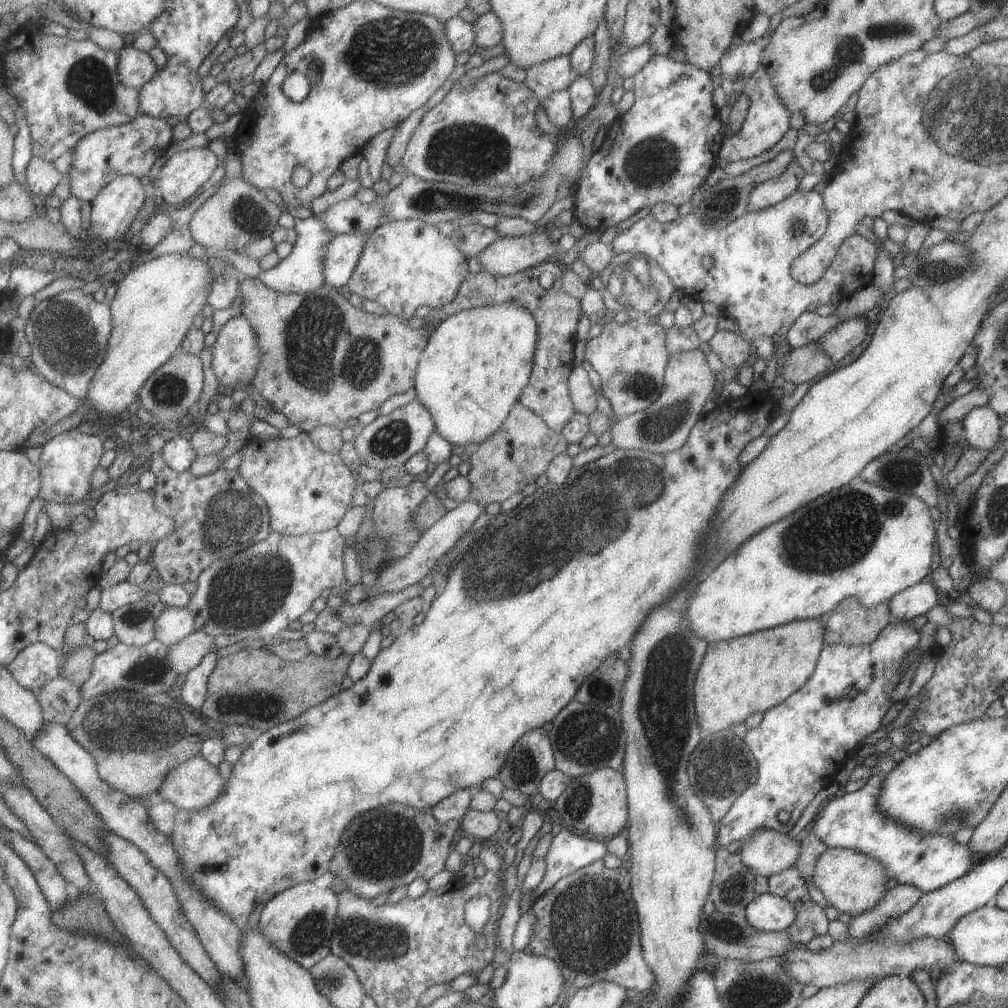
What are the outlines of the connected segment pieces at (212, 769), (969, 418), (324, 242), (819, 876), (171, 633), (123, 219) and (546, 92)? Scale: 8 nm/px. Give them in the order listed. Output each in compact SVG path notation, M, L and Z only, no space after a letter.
M199 754L169 771L169 776L164 780L164 786L160 788L158 797L182 809L201 810L219 799L224 794L225 787L227 787L227 780L221 776L219 768Z
M987 403L964 414L961 424L969 448L983 449L987 452L995 448L999 438L1000 420L998 414Z
M311 216L306 219L294 219L297 238L290 255L272 269L262 271L260 278L271 288L284 293L310 293L319 290L326 284L325 257L329 252L328 246L337 236L321 217Z
M826 847L825 852L818 857L812 874L814 885L822 892L826 901L838 912L846 912L852 917L878 904L886 892L887 880L885 869L877 859L841 847Z
M168 606L155 623L156 639L167 646L176 645L196 629L195 621L191 609Z
M121 175L113 182L105 185L103 190L91 202L91 228L93 234L108 246L113 246L131 226L131 222L141 212L145 200L147 200L145 186L140 177L135 175Z
M565 55L536 64L525 71L525 82L541 101L554 92L568 89L579 78L579 74L574 71L571 57Z

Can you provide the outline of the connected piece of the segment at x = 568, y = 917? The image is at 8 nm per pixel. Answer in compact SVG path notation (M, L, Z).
M601 859L593 861L585 868L562 878L542 897L539 897L533 906L538 918L535 936L524 951L556 960L566 976L567 986L578 990L591 986L597 981L609 981L617 983L624 989L632 988L639 992L643 990L649 992L653 989L654 976L644 959L643 949L639 944L639 928L637 924L623 924L623 922L637 920L633 904L631 904L631 896L629 896L629 872L624 866L608 869L603 866Z

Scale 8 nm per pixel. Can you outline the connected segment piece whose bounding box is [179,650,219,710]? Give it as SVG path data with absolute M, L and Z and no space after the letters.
M216 650L207 653L201 664L186 674L186 680L179 694L181 701L195 710L201 709L208 695L208 684L217 663Z

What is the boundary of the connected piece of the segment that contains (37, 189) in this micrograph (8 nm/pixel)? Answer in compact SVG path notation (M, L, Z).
M35 156L27 167L26 175L28 178L27 189L39 202L52 194L63 178L63 174L57 170L53 161Z

